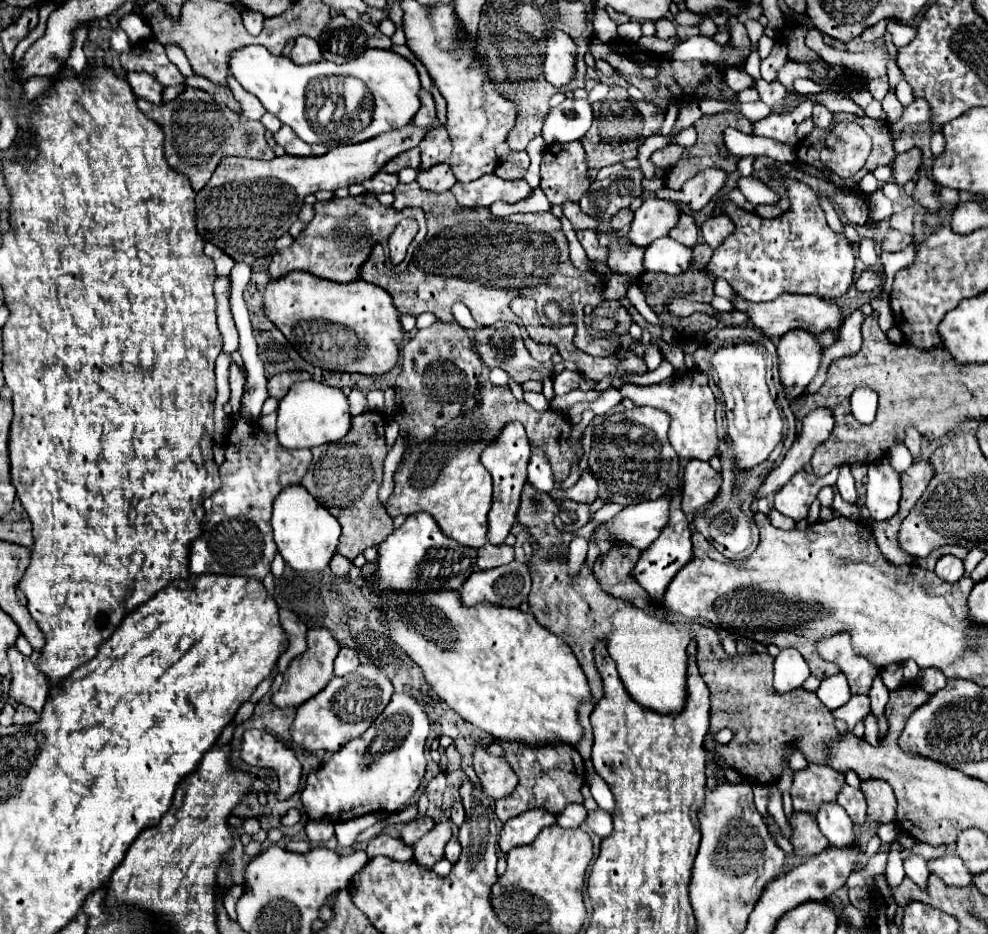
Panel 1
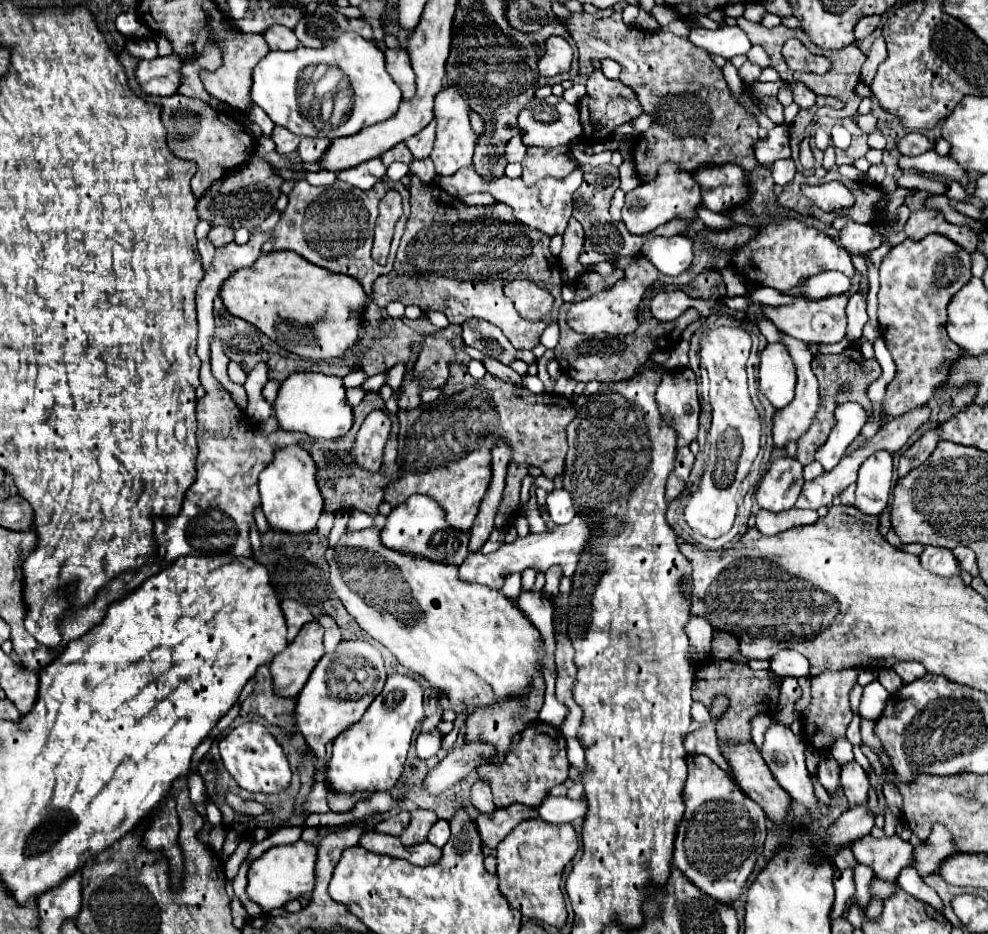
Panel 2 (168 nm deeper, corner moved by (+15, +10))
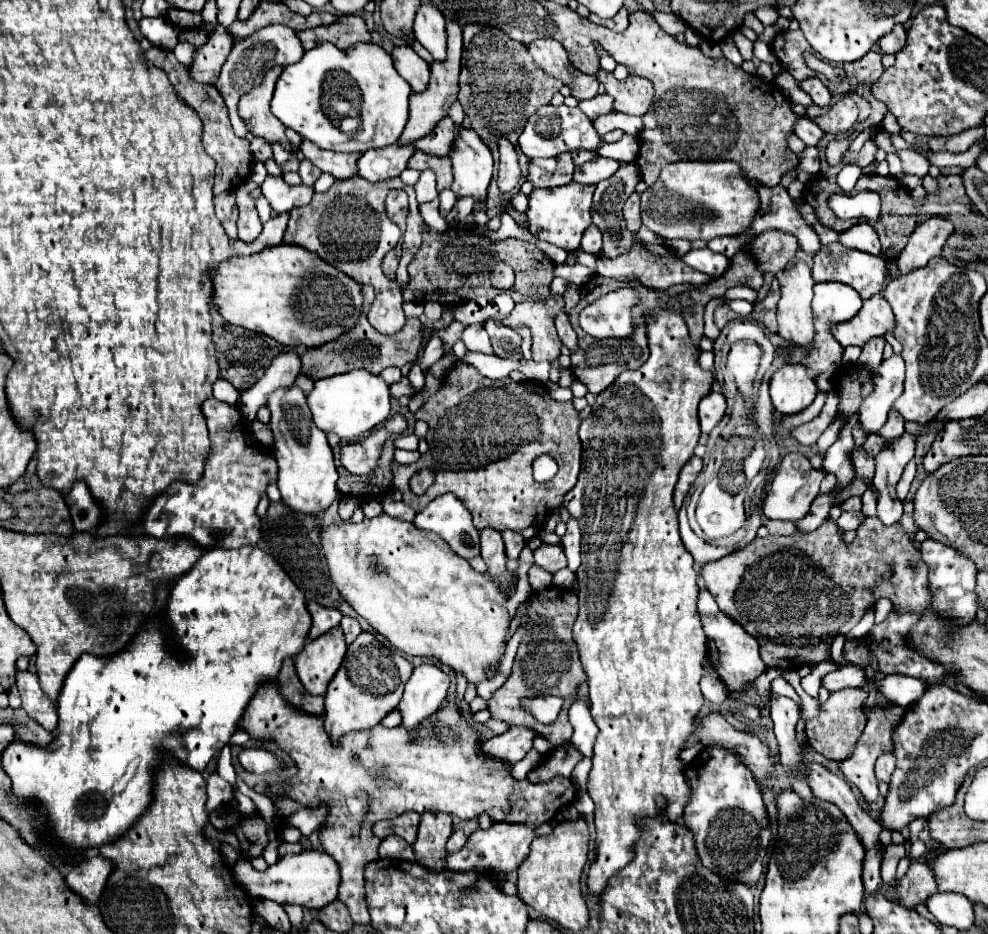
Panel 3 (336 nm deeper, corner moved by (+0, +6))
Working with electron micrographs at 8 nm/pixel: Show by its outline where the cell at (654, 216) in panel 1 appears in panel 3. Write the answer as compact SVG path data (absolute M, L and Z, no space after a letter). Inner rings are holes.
M678 161L668 163L652 187L642 193L642 223L664 239L710 241L744 233L760 211L756 185L746 179L736 161Z

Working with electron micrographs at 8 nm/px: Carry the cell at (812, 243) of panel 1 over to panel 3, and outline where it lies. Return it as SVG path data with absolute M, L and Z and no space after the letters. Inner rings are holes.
M834 243L832 249L820 249L820 253L816 253L814 265L812 265L812 277L814 277L816 283L820 283L820 281L846 283L846 285L854 287L860 293L862 299L870 299L872 295L880 293L886 285L888 261L880 255L872 257L870 253L856 251L856 249L844 249L840 243Z

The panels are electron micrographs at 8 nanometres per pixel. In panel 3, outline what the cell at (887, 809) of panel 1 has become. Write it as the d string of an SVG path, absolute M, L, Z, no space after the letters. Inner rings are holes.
M886 705L886 707L874 707L868 713L868 723L866 729L862 733L862 737L858 739L852 755L848 755L844 761L838 761L838 769L842 771L844 779L852 785L858 787L858 791L862 793L862 797L866 801L876 801L878 799L878 779L874 779L874 761L876 757L882 753L882 745L892 745L892 729L896 725L900 725L904 717L904 709L894 707L894 705Z

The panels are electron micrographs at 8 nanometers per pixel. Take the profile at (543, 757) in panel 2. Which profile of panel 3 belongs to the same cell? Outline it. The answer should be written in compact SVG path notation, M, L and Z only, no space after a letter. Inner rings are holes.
M562 745L554 749L550 755L544 757L544 761L528 773L528 779L532 783L544 783L550 781L552 777L570 777L574 765L582 759L582 753L576 751L572 745Z

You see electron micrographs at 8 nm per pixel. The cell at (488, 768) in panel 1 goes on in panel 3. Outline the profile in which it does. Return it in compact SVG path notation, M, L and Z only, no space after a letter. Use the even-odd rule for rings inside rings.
M548 587L540 593L534 593L526 605L526 615L518 625L526 629L526 635L520 641L512 675L500 689L494 691L494 695L488 701L488 709L492 717L502 719L508 725L520 725L520 727L530 727L534 731L540 731L540 735L546 737L554 747L570 743L572 725L568 721L568 709L574 697L578 695L578 687L586 681L586 673L578 657L578 647L566 647L572 643L572 625L576 621L576 615L578 615L576 591ZM546 695L564 697L564 707L558 719L550 725L536 721L534 715L528 713L520 703L520 699L534 699L534 697L546 697Z

